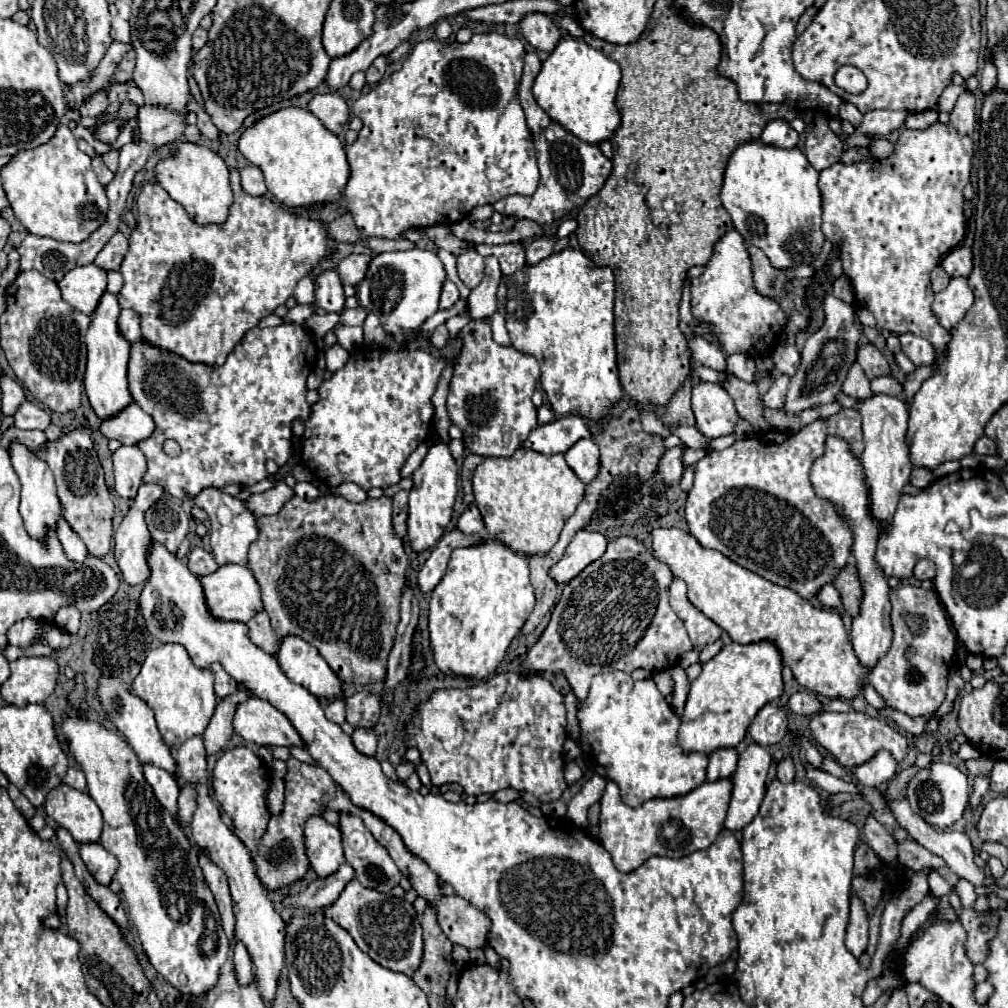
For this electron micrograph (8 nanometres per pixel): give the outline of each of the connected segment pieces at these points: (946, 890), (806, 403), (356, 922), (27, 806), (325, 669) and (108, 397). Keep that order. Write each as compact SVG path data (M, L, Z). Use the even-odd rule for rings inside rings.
M930 872L930 878L928 878L928 882L930 882L930 892L934 894L934 896L938 896L938 898L942 898L942 896L948 896L950 898L950 904L954 908L956 913L960 913L961 902L958 898L957 894L952 890L952 886L938 874L938 872Z
M828 294L824 298L824 314L826 314L824 326L806 340L802 348L800 368L790 378L790 388L788 388L786 404L784 404L784 412L790 416L796 416L808 408L834 402L838 394L842 392L842 384L844 384L844 378L848 376L848 370L852 368L852 362L856 362L862 328L856 320L854 304L846 304L834 298L832 294Z
M356 878L346 884L338 900L330 906L332 920L340 924L362 952L366 952L374 962L384 968L412 976L420 966L422 958L422 928L420 918L410 904L400 898L390 898L388 894L364 888Z
M8 786L8 794L10 794L10 798L12 798L12 802L14 802L14 806L24 814L24 818L26 820L32 820L34 818L34 814L36 814L36 808L18 792L18 788L16 786Z
M284 636L280 640L280 650L276 652L276 660L292 682L308 688L312 694L320 698L336 696L342 692L338 676L320 656L316 646L304 642L304 638L300 636Z
M104 294L98 308L92 314L90 328L86 332L86 348L88 348L88 364L84 374L84 388L90 400L92 410L100 420L114 418L124 410L124 406L130 406L132 394L128 394L128 358L130 358L130 344L122 338L118 332L118 314L120 314L118 298L112 294Z

